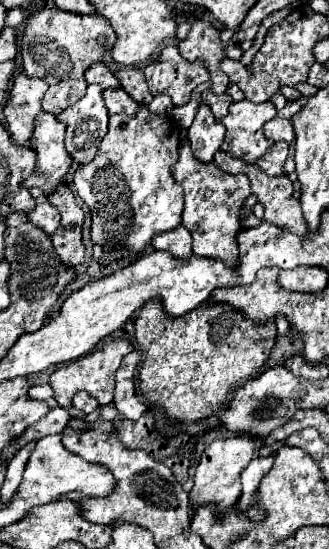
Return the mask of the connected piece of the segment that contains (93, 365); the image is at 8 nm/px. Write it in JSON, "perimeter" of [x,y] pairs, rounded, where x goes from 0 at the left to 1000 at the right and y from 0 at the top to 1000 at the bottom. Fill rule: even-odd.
{"perimeter":[[[343,619],[343,623],[325,623],[307,638],[264,645],[228,659],[216,659],[210,667],[185,667],[179,674],[167,674],[155,681],[149,699],[167,710],[167,729],[179,732],[179,740],[210,743],[216,721],[234,718],[240,710],[264,710],[283,725],[295,725],[301,736],[337,736],[343,732],[343,707],[350,707],[350,678],[368,663],[368,652],[398,638],[404,638],[404,630],[386,619]]]}

